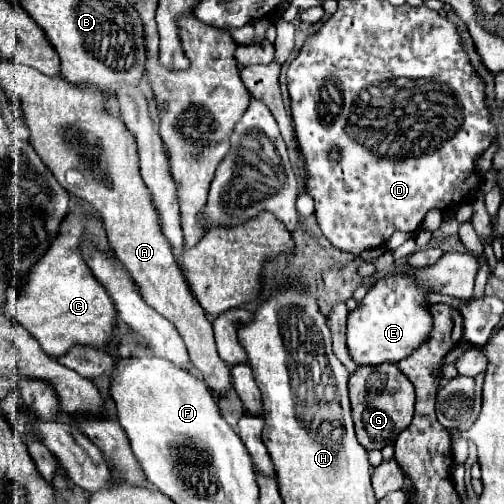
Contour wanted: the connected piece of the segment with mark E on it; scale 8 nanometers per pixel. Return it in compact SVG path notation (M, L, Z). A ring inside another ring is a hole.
M410 275L384 277L376 281L362 303L348 313L346 345L352 361L360 367L398 363L418 349L432 331L432 317L428 313L428 305L424 303L426 295L428 291L416 287L416 281Z

